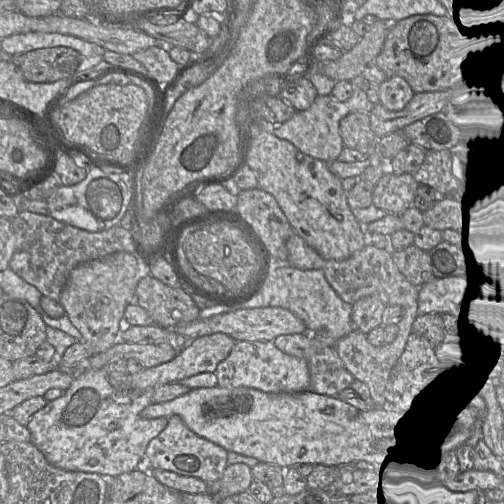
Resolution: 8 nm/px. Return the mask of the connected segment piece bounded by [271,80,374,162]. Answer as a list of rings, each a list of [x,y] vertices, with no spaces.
[[[358,80],[351,81],[353,81],[353,93],[348,100],[339,102],[331,94],[318,95],[307,110],[296,111],[289,120],[281,124],[274,124],[274,127],[271,127],[271,132],[276,137],[289,141],[308,156],[324,162],[336,160],[345,147],[339,133],[341,119],[353,112],[370,113],[374,106],[368,99],[366,92],[358,85]]]

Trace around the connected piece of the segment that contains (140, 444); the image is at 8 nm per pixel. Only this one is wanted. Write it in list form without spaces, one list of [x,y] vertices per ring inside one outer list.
[[[214,333],[198,337],[169,362],[151,368],[144,368],[136,374],[108,372],[107,366],[91,370],[74,377],[64,395],[48,402],[30,419],[27,428],[32,442],[44,454],[47,461],[66,471],[97,473],[104,477],[115,478],[143,468],[145,452],[149,442],[157,437],[168,425],[169,418],[146,419],[141,417],[144,408],[152,404],[152,397],[157,388],[204,372],[215,372],[218,364],[230,354],[236,340],[224,333]]]

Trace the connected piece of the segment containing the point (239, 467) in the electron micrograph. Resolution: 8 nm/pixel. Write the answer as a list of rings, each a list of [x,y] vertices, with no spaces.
[[[245,463],[228,465],[215,484],[209,485],[209,492],[218,498],[223,498],[249,490],[253,481],[251,468]]]

